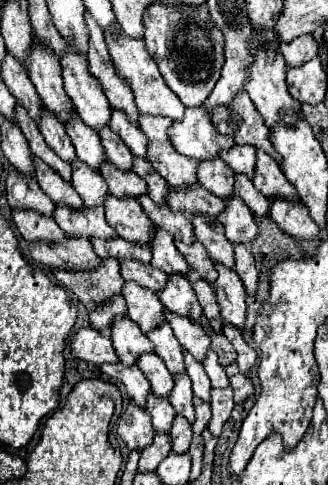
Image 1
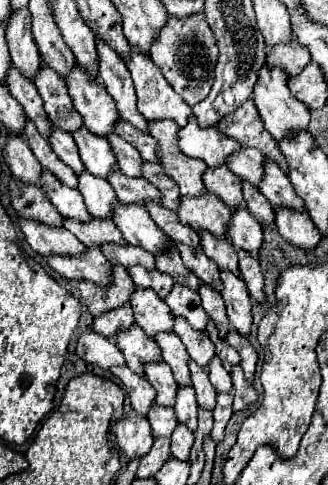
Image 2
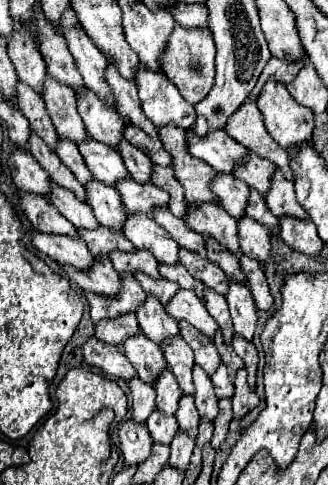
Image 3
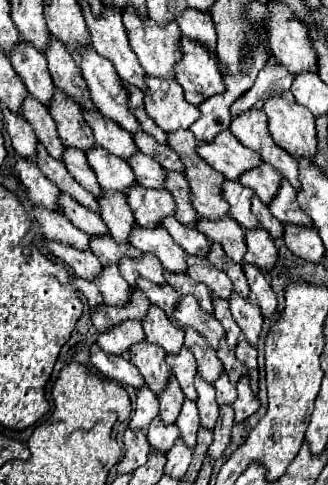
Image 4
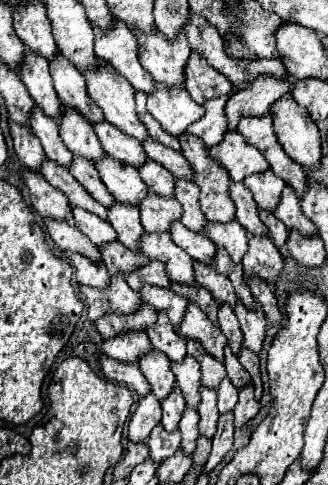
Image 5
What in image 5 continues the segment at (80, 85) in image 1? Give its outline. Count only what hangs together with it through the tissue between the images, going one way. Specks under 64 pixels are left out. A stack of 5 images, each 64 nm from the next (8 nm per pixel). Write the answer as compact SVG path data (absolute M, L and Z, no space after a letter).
M100 122L94 126L102 148L116 160L120 160L122 164L140 168L146 160L146 152L142 148L142 144L136 138L126 136L124 132L120 132L116 126L112 126L110 122Z

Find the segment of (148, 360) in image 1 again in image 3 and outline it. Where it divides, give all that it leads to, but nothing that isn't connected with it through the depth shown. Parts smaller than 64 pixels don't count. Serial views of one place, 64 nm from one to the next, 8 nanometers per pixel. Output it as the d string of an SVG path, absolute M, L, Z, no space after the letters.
M164 370L164 374L160 374L160 378L154 384L156 388L156 406L160 408L162 414L174 416L178 410L178 402L182 398L180 386L176 384L176 376L170 374L170 370Z

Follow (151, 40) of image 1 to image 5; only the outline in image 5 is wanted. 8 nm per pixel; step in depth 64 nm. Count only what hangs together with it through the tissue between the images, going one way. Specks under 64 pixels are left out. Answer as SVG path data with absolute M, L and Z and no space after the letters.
M192 52L188 58L186 76L188 76L186 90L192 96L192 100L198 104L204 104L210 98L226 96L232 92L232 82L226 80L224 74L214 70L204 60L204 56L196 56L196 52Z

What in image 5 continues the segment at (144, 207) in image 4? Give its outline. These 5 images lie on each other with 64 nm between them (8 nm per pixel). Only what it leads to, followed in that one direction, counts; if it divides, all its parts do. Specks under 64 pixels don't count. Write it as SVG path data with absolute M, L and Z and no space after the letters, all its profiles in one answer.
M152 192L152 196L140 206L140 214L146 232L170 232L172 222L182 218L182 208L176 198L160 200L160 196Z

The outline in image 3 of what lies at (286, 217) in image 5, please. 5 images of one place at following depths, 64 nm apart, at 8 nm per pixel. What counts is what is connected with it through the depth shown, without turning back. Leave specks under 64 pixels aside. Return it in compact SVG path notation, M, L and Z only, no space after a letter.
M276 170L274 178L272 178L272 188L266 196L266 202L268 202L270 212L278 218L290 216L290 218L298 218L298 220L308 220L308 214L296 200L294 184L290 180L286 180L280 170Z

